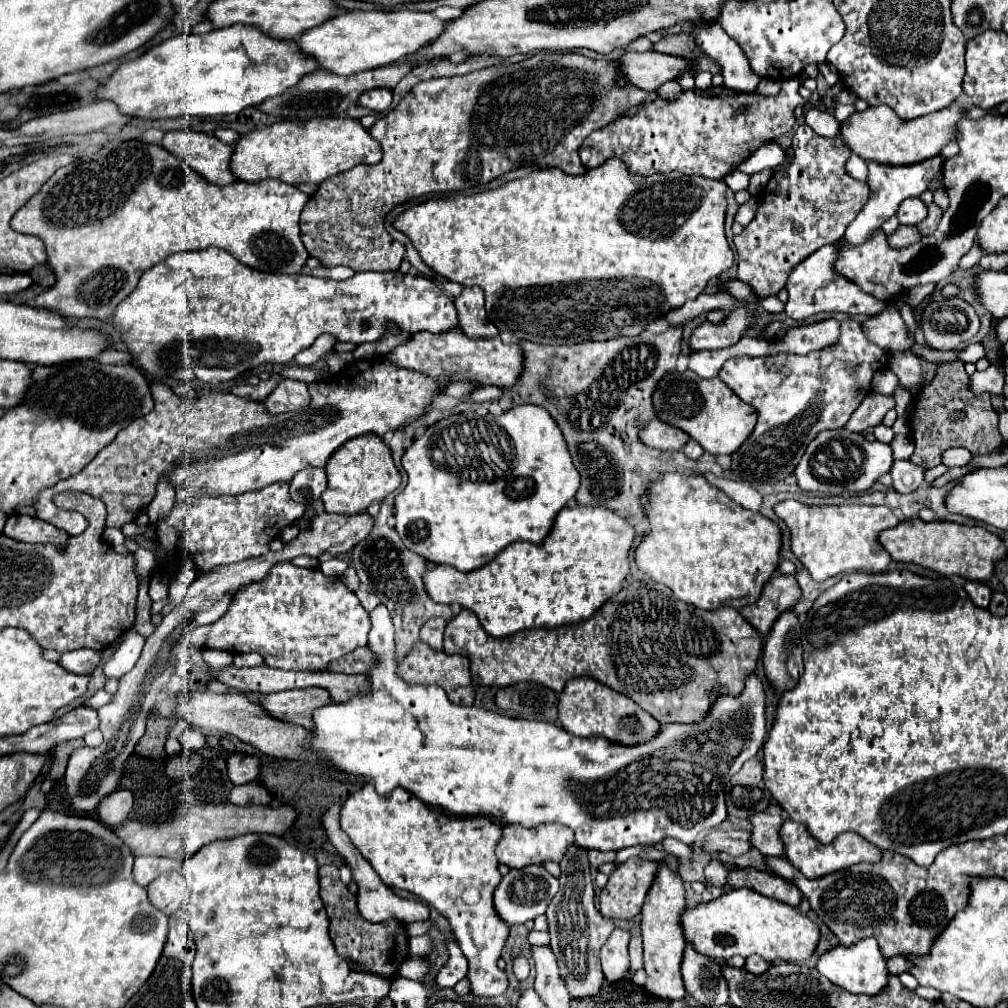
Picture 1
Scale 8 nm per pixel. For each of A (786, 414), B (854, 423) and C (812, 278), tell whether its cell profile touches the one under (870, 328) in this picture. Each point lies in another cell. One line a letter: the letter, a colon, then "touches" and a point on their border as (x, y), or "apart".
A: touches (871, 341)
B: apart
C: touches (879, 311)

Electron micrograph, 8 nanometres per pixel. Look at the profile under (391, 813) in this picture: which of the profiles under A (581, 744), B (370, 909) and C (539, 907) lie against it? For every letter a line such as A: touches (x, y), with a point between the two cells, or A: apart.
A: touches (427, 803)
B: touches (359, 851)
C: touches (494, 906)

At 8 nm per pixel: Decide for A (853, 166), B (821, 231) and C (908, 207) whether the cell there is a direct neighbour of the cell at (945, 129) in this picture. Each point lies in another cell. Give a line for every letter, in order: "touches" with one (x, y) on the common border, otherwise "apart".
A: touches (859, 156)
B: touches (845, 145)
C: apart

